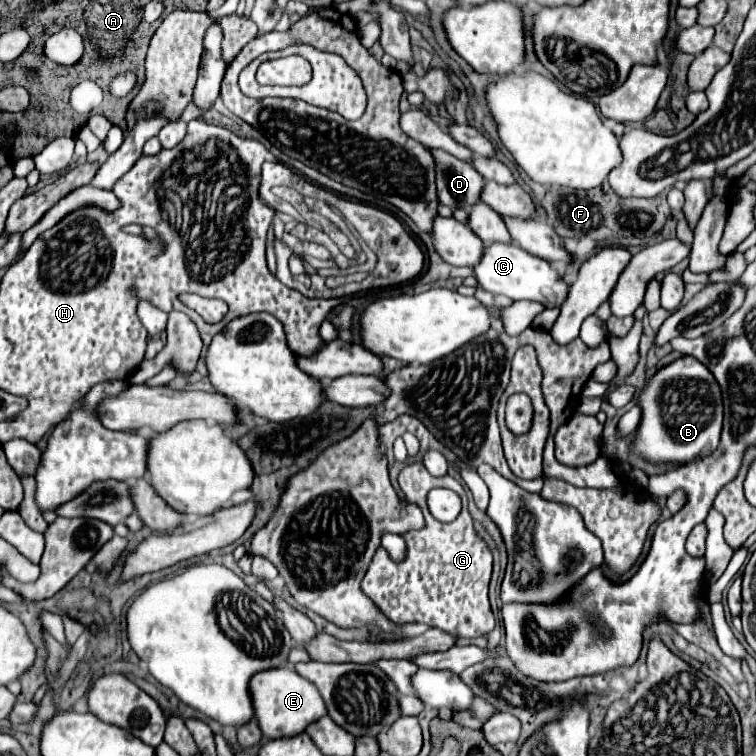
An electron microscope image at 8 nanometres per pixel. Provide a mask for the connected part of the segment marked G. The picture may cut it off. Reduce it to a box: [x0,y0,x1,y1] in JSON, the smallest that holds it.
[361,463,495,637]

